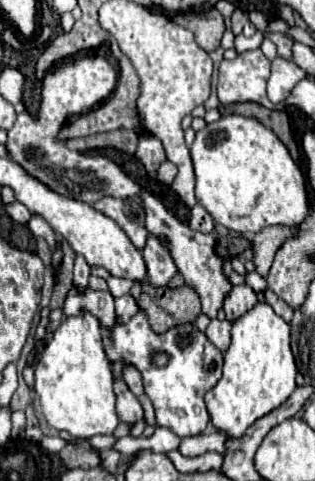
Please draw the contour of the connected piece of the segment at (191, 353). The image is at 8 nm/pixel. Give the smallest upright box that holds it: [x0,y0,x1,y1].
[103,311,223,437]

